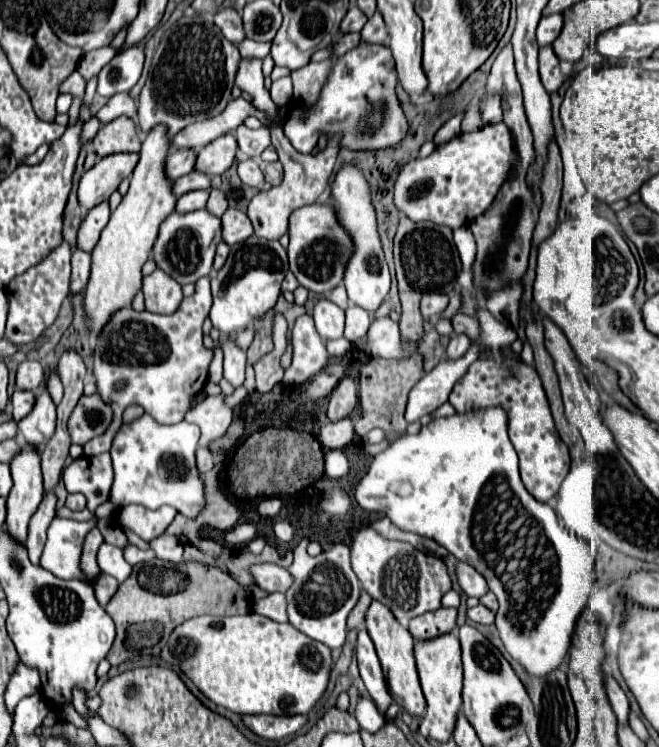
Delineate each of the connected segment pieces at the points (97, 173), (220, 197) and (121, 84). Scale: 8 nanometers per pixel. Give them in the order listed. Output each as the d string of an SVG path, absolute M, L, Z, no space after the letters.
M126 152L126 154L106 156L98 160L98 164L94 164L90 170L86 170L78 184L78 202L84 208L84 212L108 200L110 194L118 188L118 184L132 174L136 164L138 164L138 154Z
M210 190L210 198L208 198L208 204L206 204L206 210L208 212L214 212L214 216L222 216L228 208L228 200L224 196L224 192L220 190Z
M132 46L124 50L100 70L100 88L96 88L96 92L106 98L112 98L114 94L120 92L130 92L142 74L142 66L144 66L142 46Z

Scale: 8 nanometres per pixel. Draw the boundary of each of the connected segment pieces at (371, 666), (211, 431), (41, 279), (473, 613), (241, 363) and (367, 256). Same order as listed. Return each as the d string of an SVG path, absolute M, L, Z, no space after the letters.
M366 630L358 632L356 656L358 656L358 668L360 668L360 676L362 676L364 684L366 684L366 690L372 696L378 712L384 716L384 712L392 704L392 694L390 694L388 686L386 686L384 672L380 668L374 644L372 644L372 640L370 640Z
M224 394L208 396L202 404L194 406L186 414L186 420L200 426L200 446L208 446L212 440L226 434L228 426L232 424L232 410L224 406Z
M62 242L48 258L44 258L38 266L30 268L28 272L16 276L8 288L8 322L4 338L16 346L34 342L58 316L58 310L64 298L70 292L70 246Z
M478 604L474 608L468 608L468 618L478 622L478 624L494 624L494 612L484 608L482 604Z
M220 334L218 346L224 352L224 378L234 386L240 388L244 382L244 368L246 368L246 352L238 348L238 344L232 340L232 336Z
M346 164L336 172L330 188L332 188L332 198L338 202L340 224L352 234L354 246L356 246L354 256L348 262L346 276L344 276L348 298L352 304L364 308L372 316L376 312L376 308L380 308L384 298L388 296L390 272L388 272L388 264L384 260L384 252L382 252L380 238L376 232L376 214L370 204L370 186L368 186L364 174L360 172L360 168Z

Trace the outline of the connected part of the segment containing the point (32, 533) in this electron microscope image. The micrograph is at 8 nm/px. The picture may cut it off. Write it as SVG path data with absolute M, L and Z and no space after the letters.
M46 492L44 500L40 502L40 508L34 512L30 524L28 524L28 540L26 540L26 548L28 548L28 556L32 564L40 562L40 552L44 548L44 540L46 540L46 530L48 524L52 522L52 518L56 516L56 494L54 492Z

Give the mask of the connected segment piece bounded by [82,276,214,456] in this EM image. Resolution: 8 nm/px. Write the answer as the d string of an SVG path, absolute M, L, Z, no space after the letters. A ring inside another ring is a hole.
M200 278L196 284L196 290L192 296L184 298L180 306L176 308L174 314L152 314L152 312L138 312L132 306L120 308L110 316L108 324L100 330L96 338L96 348L94 348L94 378L96 378L96 392L102 396L102 400L112 408L112 424L106 428L104 434L88 440L82 448L86 456L96 456L100 452L110 450L110 442L114 434L118 432L120 424L118 420L122 418L122 412L130 404L140 404L148 414L152 414L160 424L176 424L184 420L184 414L190 410L190 400L204 390L206 378L208 378L208 366L212 362L214 352L204 348L202 344L202 322L210 312L212 306L212 296L210 296L210 278ZM126 380L128 384L122 390L114 392L114 382Z

